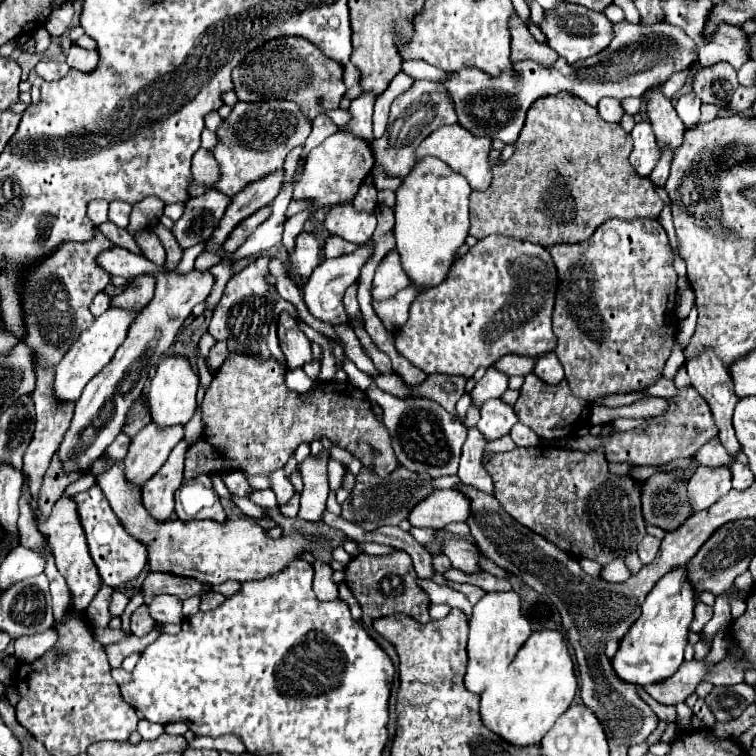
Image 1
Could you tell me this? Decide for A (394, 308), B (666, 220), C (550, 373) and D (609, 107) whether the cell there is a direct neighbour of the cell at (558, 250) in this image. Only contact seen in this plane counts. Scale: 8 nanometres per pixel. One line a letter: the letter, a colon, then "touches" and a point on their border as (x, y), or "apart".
A: apart
B: touches (666, 235)
C: touches (560, 363)
D: apart

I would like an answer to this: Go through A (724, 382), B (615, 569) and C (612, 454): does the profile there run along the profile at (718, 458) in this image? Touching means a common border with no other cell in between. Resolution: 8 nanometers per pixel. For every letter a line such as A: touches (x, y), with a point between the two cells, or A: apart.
A: touches (724, 448)
B: apart
C: touches (703, 445)

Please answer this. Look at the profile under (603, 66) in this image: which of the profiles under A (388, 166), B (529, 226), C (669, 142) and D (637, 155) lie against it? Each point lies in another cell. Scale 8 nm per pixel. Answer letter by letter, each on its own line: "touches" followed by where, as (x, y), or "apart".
A: touches (451, 98)
B: touches (549, 95)
C: touches (650, 90)
D: apart

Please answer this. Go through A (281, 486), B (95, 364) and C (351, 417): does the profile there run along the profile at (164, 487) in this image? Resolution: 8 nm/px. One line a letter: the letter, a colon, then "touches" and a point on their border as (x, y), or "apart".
A: apart
B: apart
C: touches (183, 463)

